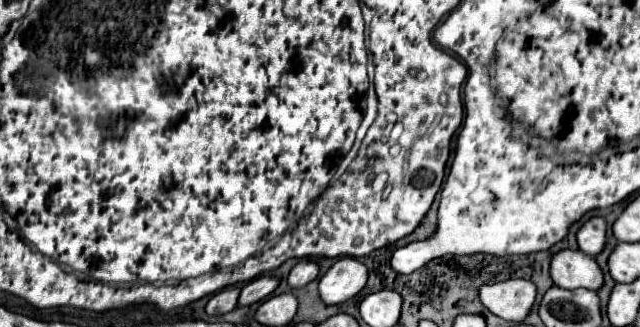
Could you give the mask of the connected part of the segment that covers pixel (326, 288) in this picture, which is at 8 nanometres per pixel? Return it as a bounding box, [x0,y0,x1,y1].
[318,258,368,304]

